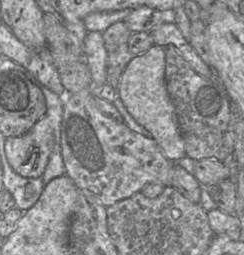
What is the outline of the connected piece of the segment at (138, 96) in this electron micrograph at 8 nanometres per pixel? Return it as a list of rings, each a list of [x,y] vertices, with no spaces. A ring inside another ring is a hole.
[[[154,44],[145,53],[135,55],[126,66],[116,90],[128,112],[150,132],[167,159],[177,162],[186,156],[184,139],[166,88],[164,47]]]

